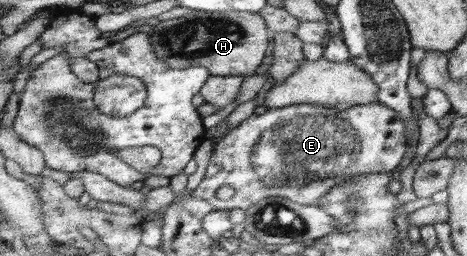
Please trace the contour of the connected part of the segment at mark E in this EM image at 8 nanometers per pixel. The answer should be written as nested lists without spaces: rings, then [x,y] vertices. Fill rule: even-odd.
[[[373,103],[353,106],[343,111],[321,105],[299,104],[268,109],[263,114],[252,114],[238,126],[231,128],[221,141],[213,146],[213,154],[205,176],[192,191],[195,198],[208,201],[214,210],[247,209],[263,197],[286,197],[301,205],[318,205],[321,197],[331,188],[362,173],[387,173],[394,171],[405,155],[406,123],[395,109],[385,104]],[[229,185],[235,193],[227,200],[217,198],[217,189]]]

